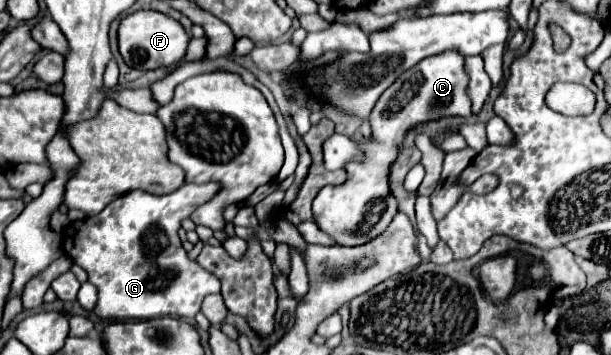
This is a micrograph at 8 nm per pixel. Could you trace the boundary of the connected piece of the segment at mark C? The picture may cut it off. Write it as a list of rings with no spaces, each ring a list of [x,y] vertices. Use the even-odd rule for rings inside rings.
[[[457,50],[435,54],[421,60],[417,66],[401,74],[379,98],[371,112],[371,138],[367,144],[359,144],[365,154],[363,164],[349,164],[347,180],[341,186],[325,186],[313,200],[313,214],[319,228],[331,234],[343,246],[365,244],[377,234],[383,234],[397,212],[397,202],[389,192],[389,166],[397,156],[397,148],[403,142],[405,132],[425,120],[437,120],[439,116],[469,116],[471,102],[467,94],[469,76],[465,74],[465,56]],[[377,202],[383,202],[383,210],[373,220],[369,214]]]

